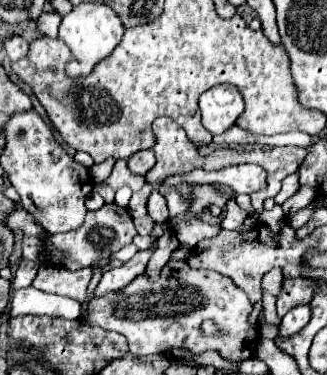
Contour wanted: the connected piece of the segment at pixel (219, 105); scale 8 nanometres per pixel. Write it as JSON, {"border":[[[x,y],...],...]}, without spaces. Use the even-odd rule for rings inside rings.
{"border":[[[216,85],[200,97],[202,123],[212,133],[224,133],[244,111],[244,101],[234,85]]]}

